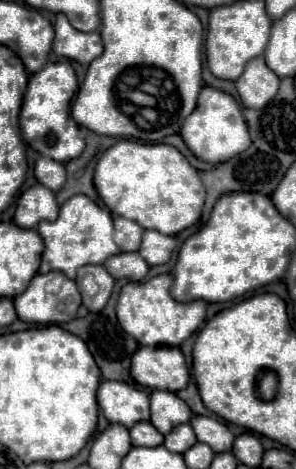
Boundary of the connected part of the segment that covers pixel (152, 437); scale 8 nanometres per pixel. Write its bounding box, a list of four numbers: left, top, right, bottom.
[129,421,165,447]

